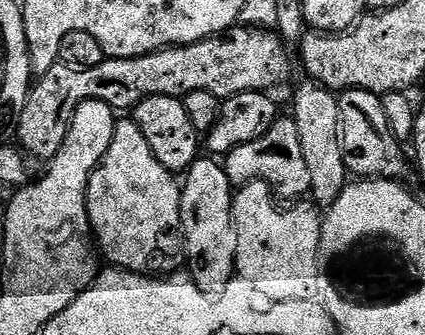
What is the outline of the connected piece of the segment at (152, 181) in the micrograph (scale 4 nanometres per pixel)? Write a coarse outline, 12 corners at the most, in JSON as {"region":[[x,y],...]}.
{"region":[[134,119],[87,184],[97,249],[162,274],[180,256],[181,185]]}

